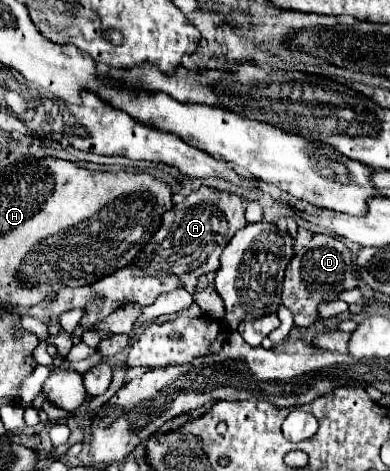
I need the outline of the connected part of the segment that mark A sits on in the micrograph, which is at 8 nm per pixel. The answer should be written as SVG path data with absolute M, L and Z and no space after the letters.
M201 185L183 203L175 205L173 211L163 215L163 223L155 237L141 249L131 265L119 269L111 277L103 277L95 285L77 289L59 289L51 303L51 315L59 315L73 307L85 307L87 315L79 321L83 329L91 329L99 319L107 317L115 309L127 303L139 303L141 307L151 305L157 295L185 287L195 291L195 281L201 275L215 273L219 269L219 255L231 241L237 229L245 227L245 201L239 195Z

